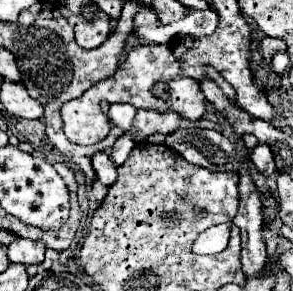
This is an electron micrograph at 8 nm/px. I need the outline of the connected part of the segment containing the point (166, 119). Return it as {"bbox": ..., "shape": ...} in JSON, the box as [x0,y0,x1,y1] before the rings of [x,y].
{"bbox":[134,108,182,136],"shape":[[[138,108],[136,118],[134,118],[134,128],[142,134],[142,136],[150,136],[150,134],[172,134],[174,130],[180,128],[182,124],[182,116],[174,110],[166,110],[166,112],[158,112],[158,110],[144,110]]]}

